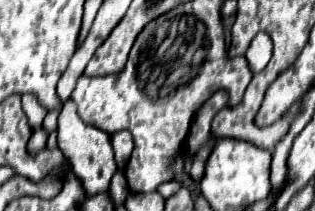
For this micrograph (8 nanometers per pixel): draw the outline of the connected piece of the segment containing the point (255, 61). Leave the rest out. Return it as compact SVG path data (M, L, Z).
M258 34L258 36L250 42L250 46L248 46L248 50L246 50L246 60L248 60L250 70L252 70L254 74L260 72L260 70L268 64L270 58L272 58L272 42L268 40L266 34Z

